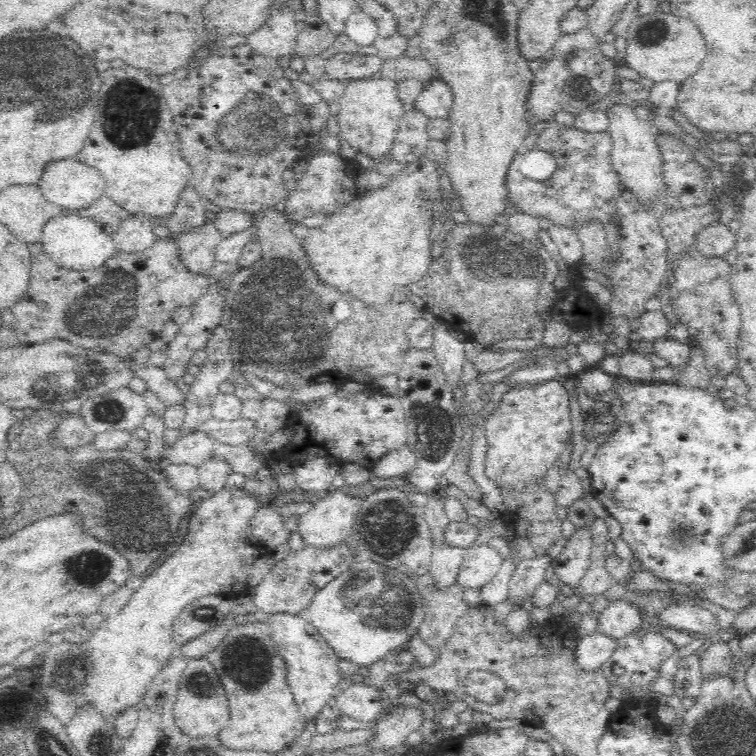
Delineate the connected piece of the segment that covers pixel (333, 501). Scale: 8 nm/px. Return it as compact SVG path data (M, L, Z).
M331 489L318 496L312 510L300 516L296 532L305 545L338 545L351 536L362 502L356 496L348 496L344 489Z

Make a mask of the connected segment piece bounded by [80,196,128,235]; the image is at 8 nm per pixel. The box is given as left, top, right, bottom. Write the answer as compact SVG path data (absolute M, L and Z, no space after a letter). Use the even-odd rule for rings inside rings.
M101 196L89 206L90 208L82 209L80 216L88 216L94 222L98 222L98 226L107 235L113 235L118 230L120 222L128 216L128 212L124 208L120 208L116 202L107 196Z

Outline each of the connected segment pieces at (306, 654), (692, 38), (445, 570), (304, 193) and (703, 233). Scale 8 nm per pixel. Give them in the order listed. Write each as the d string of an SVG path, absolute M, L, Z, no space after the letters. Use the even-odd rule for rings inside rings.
M276 613L269 616L269 625L274 641L280 643L280 655L286 660L287 675L297 707L301 713L314 720L316 716L328 710L328 702L336 695L336 686L342 678L338 668L340 658L328 645L323 634L304 615L290 613Z
M656 11L645 16L636 16L624 37L627 40L624 53L629 68L654 83L663 81L680 83L686 80L686 76L692 76L698 70L698 66L706 56L706 42L700 30L696 28L696 24L692 20L680 18L674 14Z
M438 545L432 554L430 574L435 587L439 590L450 590L457 579L465 557L465 550L452 546Z
M322 148L309 156L306 162L307 168L302 179L297 180L297 185L292 185L284 204L284 215L291 223L295 224L300 223L307 216L318 214L318 212L323 212L329 216L359 195L354 186L355 178L350 174L345 174L348 164L340 154L331 153Z
M719 221L708 224L696 236L694 248L707 257L722 257L736 246L737 236Z

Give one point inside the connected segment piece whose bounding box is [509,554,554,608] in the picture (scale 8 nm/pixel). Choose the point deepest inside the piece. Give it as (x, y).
(529, 573)

